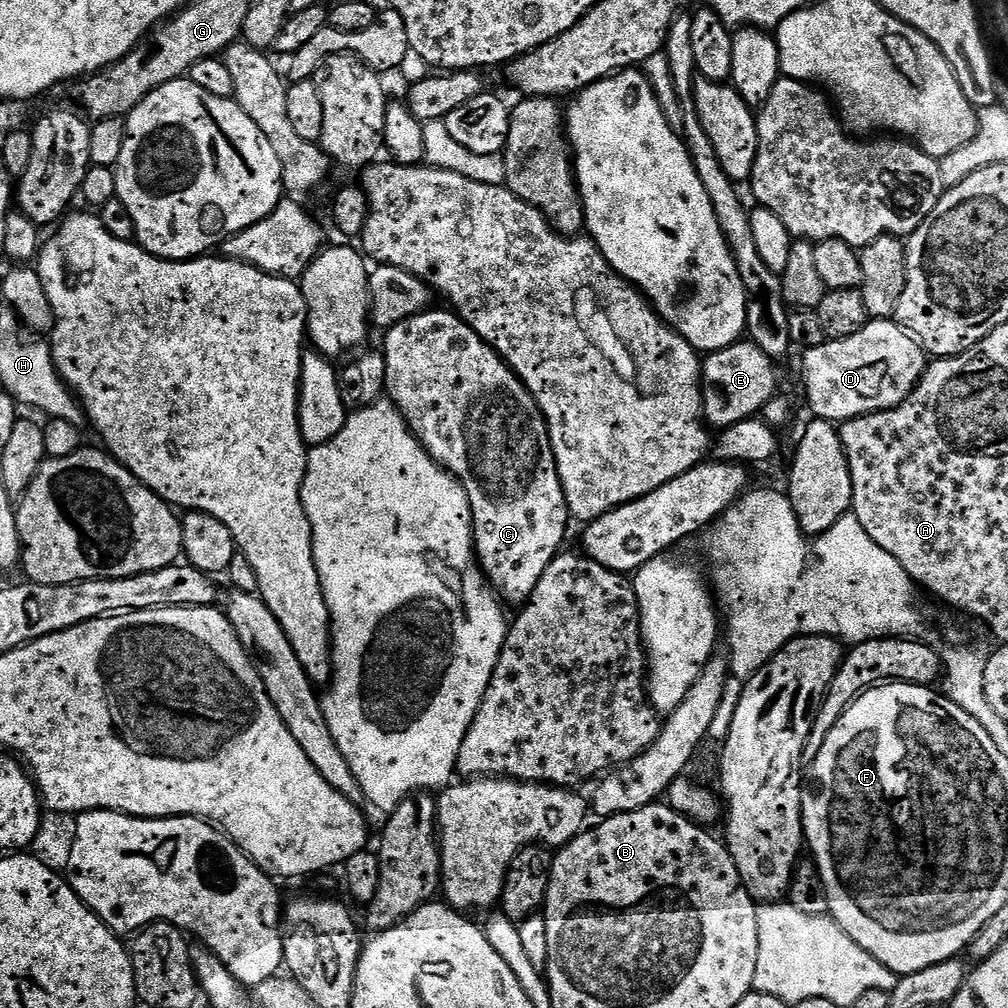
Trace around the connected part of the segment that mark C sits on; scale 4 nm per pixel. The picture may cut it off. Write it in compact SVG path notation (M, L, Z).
M429 310L417 316L411 316L395 324L393 328L387 329L385 336L388 337L385 338L384 345L382 345L386 362L386 392L402 414L402 418L408 423L410 431L418 437L420 444L434 458L434 462L438 462L438 466L442 466L455 480L459 480L461 486L466 490L472 507L472 530L476 546L476 559L484 571L484 575L488 577L489 585L505 601L512 600L515 596L526 598L534 590L534 586L538 586L538 578L542 578L542 574L546 574L546 566L550 566L552 559L561 555L563 548L560 547L564 544L564 535L568 532L568 524L570 525L564 487L556 469L548 423L544 420L538 402L534 402L530 390L526 390L526 386L514 374L512 367L465 320L460 319L455 311L436 311Z

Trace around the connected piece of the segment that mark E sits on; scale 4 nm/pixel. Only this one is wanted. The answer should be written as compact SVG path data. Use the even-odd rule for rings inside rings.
M737 342L728 348L707 353L702 360L705 421L713 429L723 430L763 413L766 402L770 402L778 392L776 368L777 361L751 342Z

